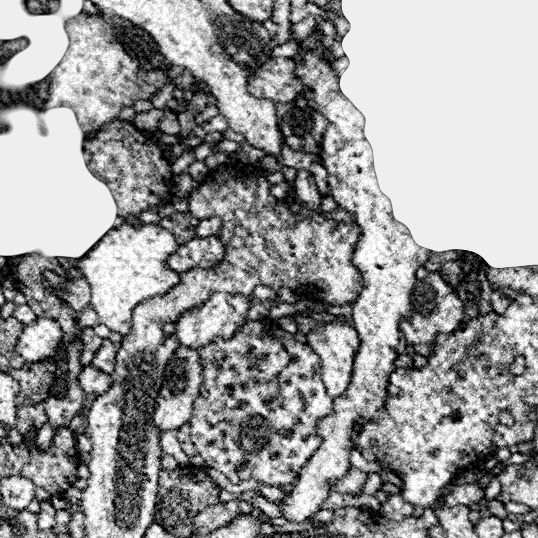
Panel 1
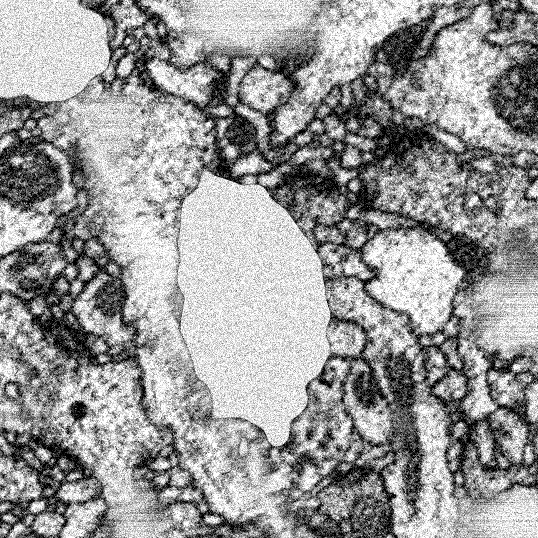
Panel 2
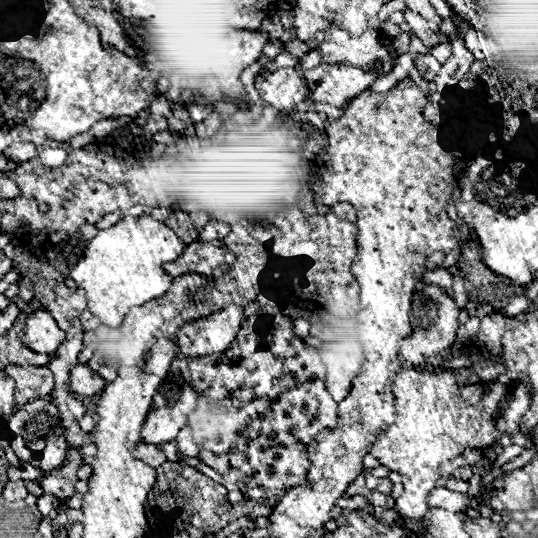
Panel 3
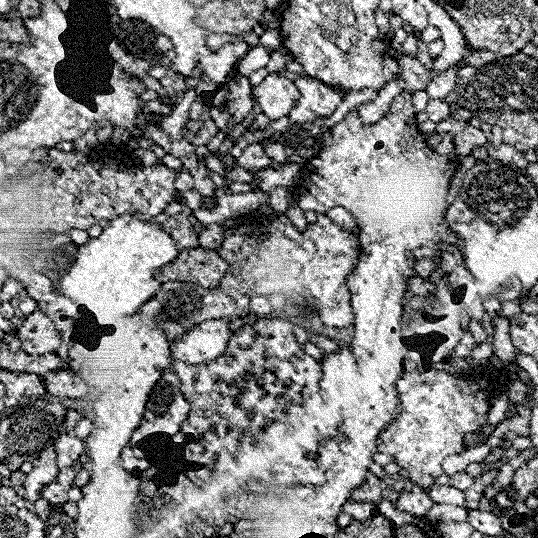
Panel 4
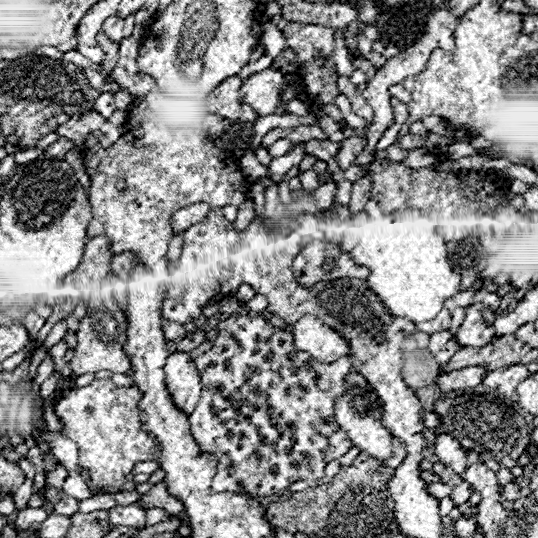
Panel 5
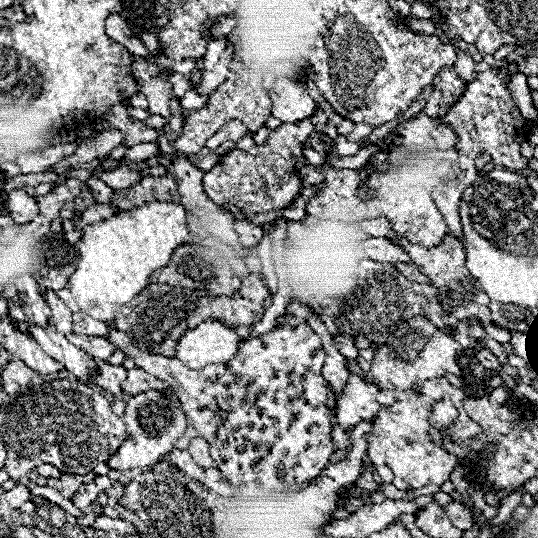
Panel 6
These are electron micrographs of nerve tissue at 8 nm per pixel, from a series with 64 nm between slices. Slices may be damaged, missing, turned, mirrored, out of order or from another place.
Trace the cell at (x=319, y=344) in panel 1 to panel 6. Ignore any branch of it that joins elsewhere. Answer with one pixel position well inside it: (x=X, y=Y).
(x=358, y=401)

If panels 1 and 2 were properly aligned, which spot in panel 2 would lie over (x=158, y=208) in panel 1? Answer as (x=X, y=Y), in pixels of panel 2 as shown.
(x=382, y=214)

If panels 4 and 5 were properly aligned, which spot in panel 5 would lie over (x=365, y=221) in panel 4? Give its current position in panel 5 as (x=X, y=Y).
(x=174, y=214)

